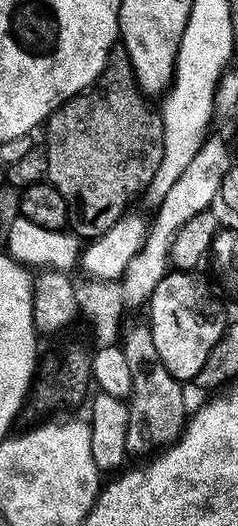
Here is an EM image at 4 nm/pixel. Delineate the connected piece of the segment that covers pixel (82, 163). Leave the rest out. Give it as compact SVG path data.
M118 45L108 58L100 79L82 95L76 95L69 103L59 107L46 124L48 131L47 182L56 186L58 193L66 197L68 221L71 230L81 240L95 241L113 234L132 207L132 202L151 185L164 163L164 121L159 110L148 107L149 100L140 89L136 70L130 61L130 53Z

